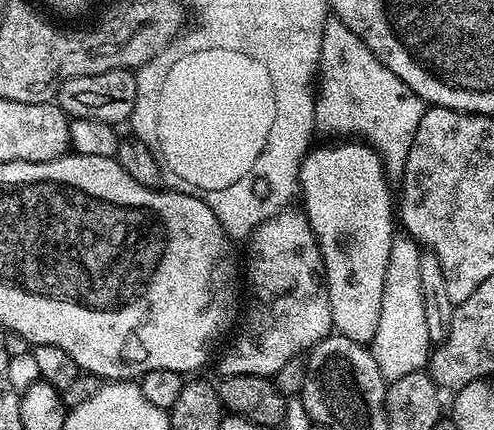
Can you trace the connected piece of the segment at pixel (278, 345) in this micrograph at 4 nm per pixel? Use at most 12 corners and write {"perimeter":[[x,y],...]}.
{"perimeter":[[303,214],[252,235],[221,376],[274,377],[333,334]]}

